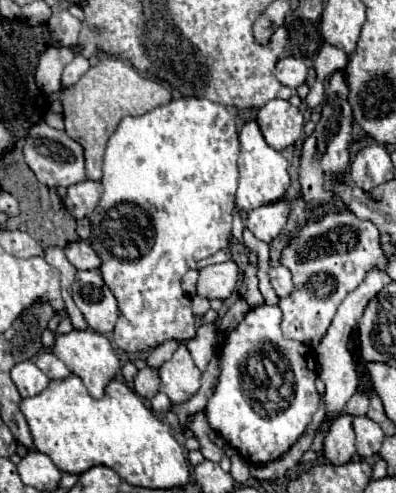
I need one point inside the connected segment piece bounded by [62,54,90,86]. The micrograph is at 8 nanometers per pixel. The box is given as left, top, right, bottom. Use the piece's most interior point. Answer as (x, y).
(72, 72)

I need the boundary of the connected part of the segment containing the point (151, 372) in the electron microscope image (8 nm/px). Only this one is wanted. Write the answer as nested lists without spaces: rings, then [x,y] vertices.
[[[144,368],[144,370],[140,370],[136,374],[136,378],[134,378],[134,390],[142,398],[146,398],[146,400],[154,398],[158,394],[158,388],[160,388],[160,374],[158,374],[156,368]]]

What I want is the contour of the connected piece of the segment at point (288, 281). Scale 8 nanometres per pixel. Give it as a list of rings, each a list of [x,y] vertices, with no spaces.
[[[284,266],[270,268],[270,284],[278,296],[288,296],[292,292],[292,276]]]

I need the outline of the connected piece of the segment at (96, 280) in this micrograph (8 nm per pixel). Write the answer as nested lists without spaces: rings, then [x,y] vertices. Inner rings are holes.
[[[78,270],[72,298],[92,330],[100,334],[110,334],[114,330],[120,310],[110,288],[104,284],[100,270]]]

